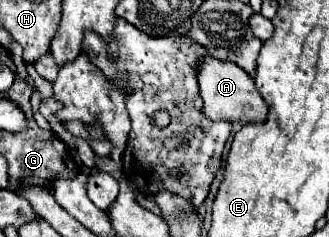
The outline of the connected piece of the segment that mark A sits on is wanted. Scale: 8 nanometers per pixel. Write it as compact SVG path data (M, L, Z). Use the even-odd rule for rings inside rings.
M213 56L201 58L197 62L197 82L201 88L203 108L209 120L229 120L229 122L263 122L267 118L267 104L255 90L255 80L245 74L233 62L221 62Z

